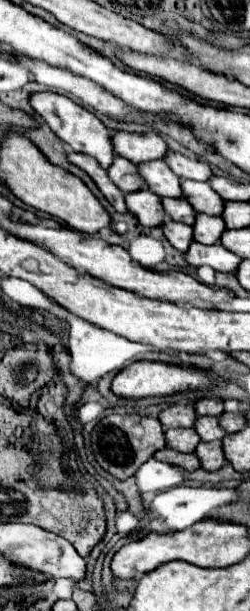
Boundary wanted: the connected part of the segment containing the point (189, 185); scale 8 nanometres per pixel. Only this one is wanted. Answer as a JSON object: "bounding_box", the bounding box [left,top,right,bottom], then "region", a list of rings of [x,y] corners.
{"bounding_box":[181,179,223,215],"region":[[[185,179],[181,181],[181,191],[195,211],[201,211],[207,215],[221,215],[223,199],[209,187],[209,183]]]}

